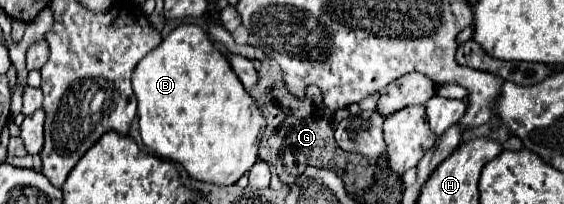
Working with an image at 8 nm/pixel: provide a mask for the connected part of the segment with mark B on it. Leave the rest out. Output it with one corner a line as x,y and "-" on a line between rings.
199,25
175,27
159,47
149,51
133,71
133,91
137,97
137,115
143,143
159,157
181,163
193,179
231,185
245,175
257,161
259,135
265,127
263,113
237,79
225,53
215,49
211,37

